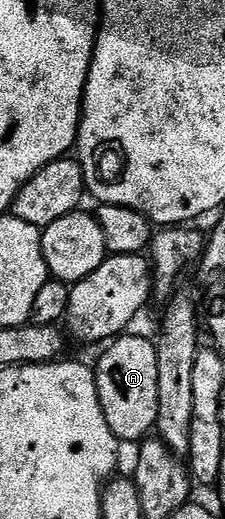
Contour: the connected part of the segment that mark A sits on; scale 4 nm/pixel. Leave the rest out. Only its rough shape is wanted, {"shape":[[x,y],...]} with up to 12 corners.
{"shape":[[117,337],[94,369],[110,432],[139,444],[158,420],[151,337]]}

